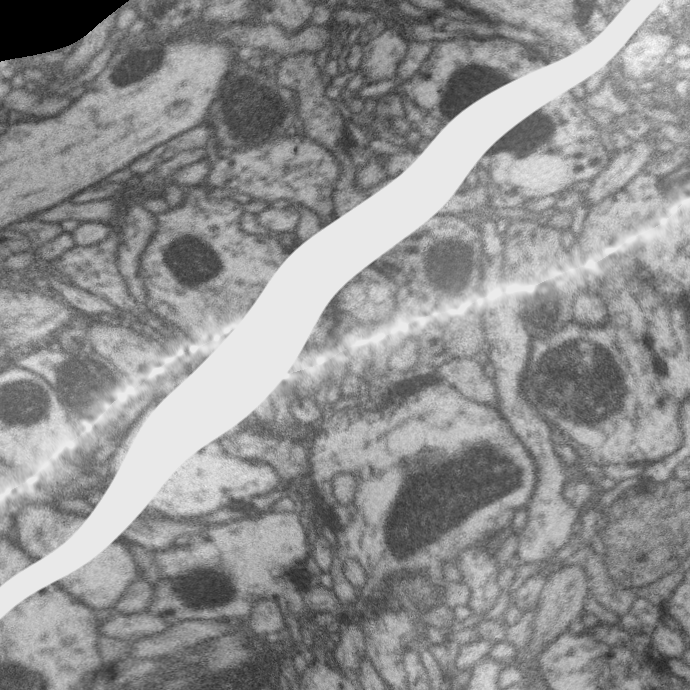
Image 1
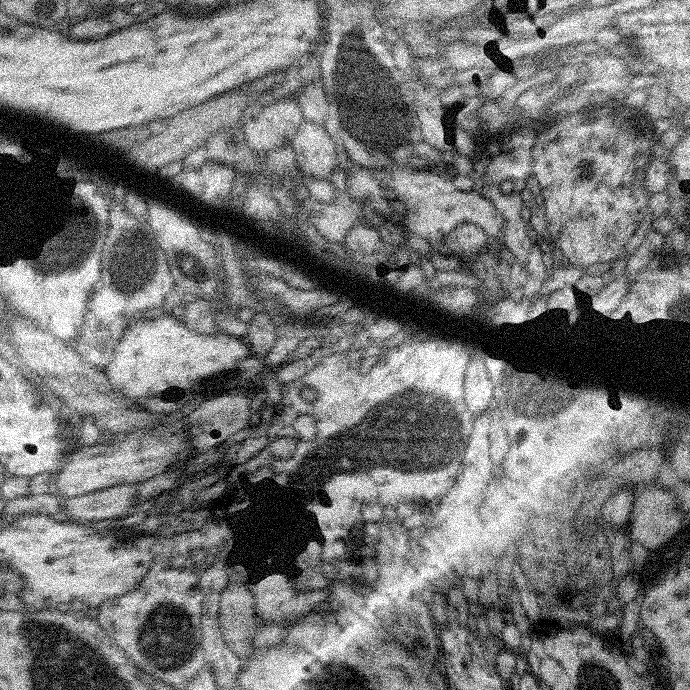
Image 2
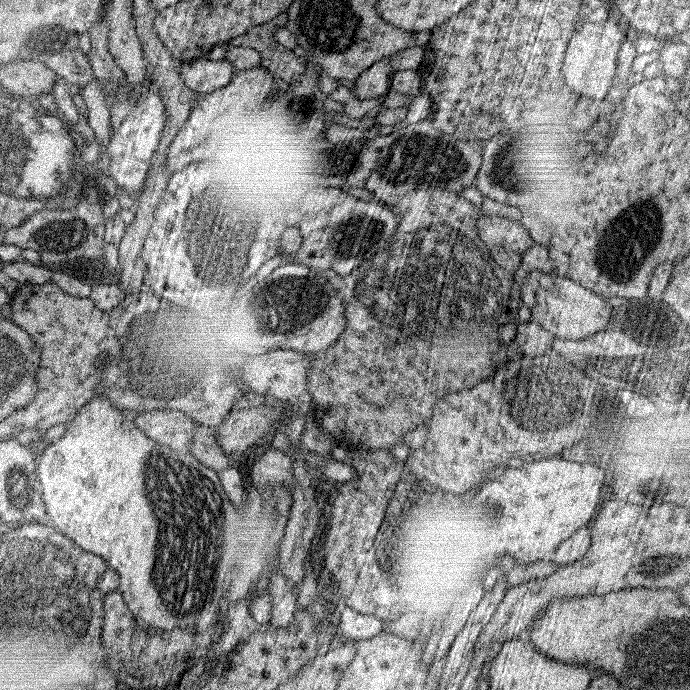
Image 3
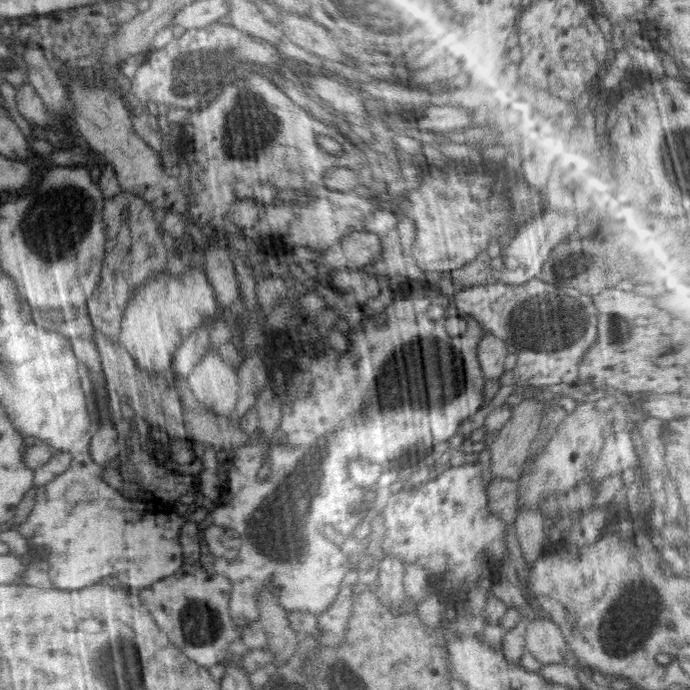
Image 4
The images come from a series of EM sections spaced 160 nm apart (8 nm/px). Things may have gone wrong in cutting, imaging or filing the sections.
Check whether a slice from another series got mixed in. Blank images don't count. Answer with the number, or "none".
3

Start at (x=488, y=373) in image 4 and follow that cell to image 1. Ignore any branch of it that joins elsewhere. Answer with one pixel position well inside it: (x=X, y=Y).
(x=466, y=374)

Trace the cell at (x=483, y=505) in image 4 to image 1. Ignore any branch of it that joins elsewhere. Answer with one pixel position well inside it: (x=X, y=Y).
(x=549, y=531)

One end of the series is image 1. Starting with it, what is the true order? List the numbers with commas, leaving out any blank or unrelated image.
1, 2, 4

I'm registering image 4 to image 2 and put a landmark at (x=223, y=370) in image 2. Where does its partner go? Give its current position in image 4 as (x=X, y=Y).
(x=202, y=314)

